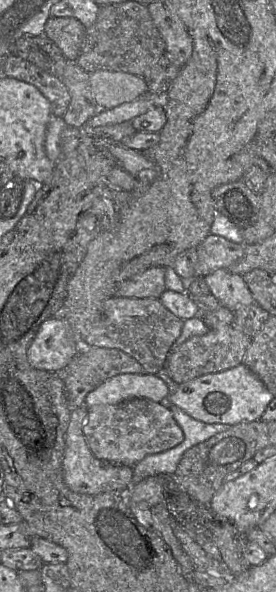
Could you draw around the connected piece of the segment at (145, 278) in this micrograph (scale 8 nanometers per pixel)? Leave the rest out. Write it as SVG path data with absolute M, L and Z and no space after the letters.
M164 266L150 267L123 281L115 291L117 297L159 298L166 290Z

